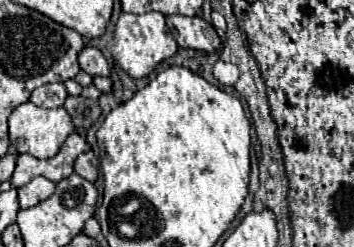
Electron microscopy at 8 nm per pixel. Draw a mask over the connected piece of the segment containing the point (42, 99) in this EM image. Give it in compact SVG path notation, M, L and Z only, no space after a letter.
M47 83L37 87L31 93L31 103L37 107L63 107L67 99L67 91L63 87L63 83Z

